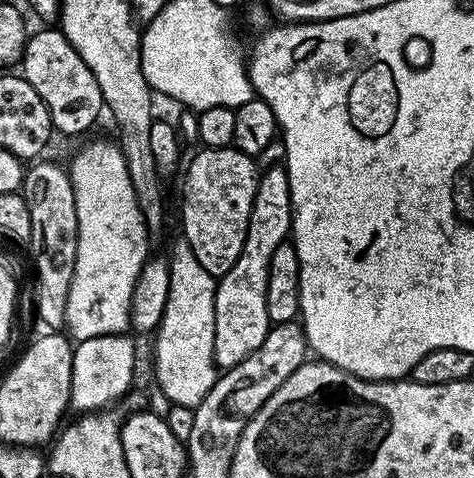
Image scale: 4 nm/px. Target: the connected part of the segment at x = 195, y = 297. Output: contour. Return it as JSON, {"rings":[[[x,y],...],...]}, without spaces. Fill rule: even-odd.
{"rings":[[[176,240],[175,254],[170,254],[171,295],[164,309],[163,321],[157,328],[153,344],[156,354],[156,380],[165,391],[172,406],[184,405],[187,411],[194,410],[196,405],[209,395],[217,376],[215,352],[213,351],[213,335],[215,334],[215,286],[217,279],[197,263],[197,255],[193,255],[193,247],[185,240]]]}

